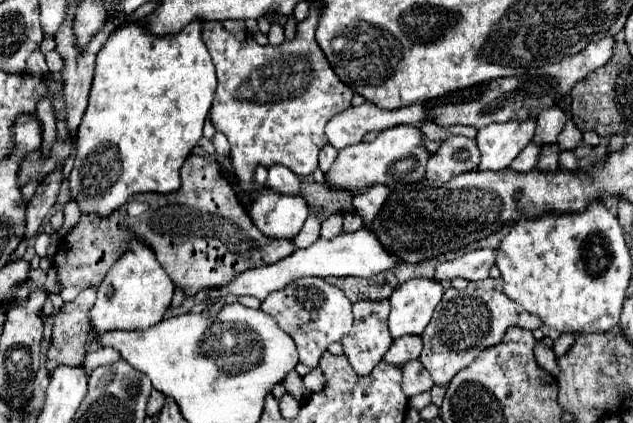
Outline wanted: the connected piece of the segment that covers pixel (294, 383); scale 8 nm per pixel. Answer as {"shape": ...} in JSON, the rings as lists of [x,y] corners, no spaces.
{"shape":[[[290,371],[286,377],[284,377],[284,387],[286,387],[286,391],[290,393],[290,395],[294,395],[298,401],[304,401],[310,393],[304,389],[304,385],[302,385],[302,379],[300,379],[300,375],[296,373],[296,371]]]}

